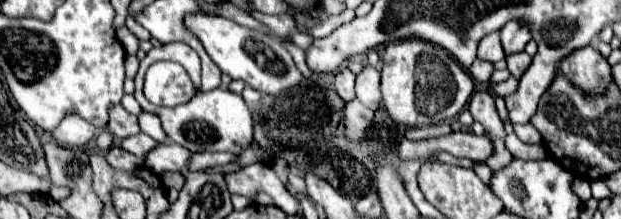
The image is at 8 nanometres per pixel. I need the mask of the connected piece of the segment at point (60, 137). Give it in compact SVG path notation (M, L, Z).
M77 114L65 116L65 120L51 132L53 140L65 148L81 148L93 138L93 134L95 128Z

